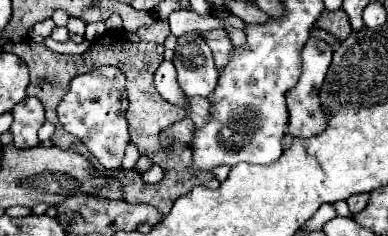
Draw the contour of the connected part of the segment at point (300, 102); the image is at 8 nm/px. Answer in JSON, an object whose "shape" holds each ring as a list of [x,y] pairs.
{"shape":[[[308,39],[302,49],[302,73],[298,83],[290,89],[286,103],[288,103],[288,135],[290,137],[314,137],[320,135],[326,129],[326,113],[322,109],[320,101],[320,89],[324,83],[324,77],[328,73],[328,67],[332,63],[332,47],[318,39]]]}

